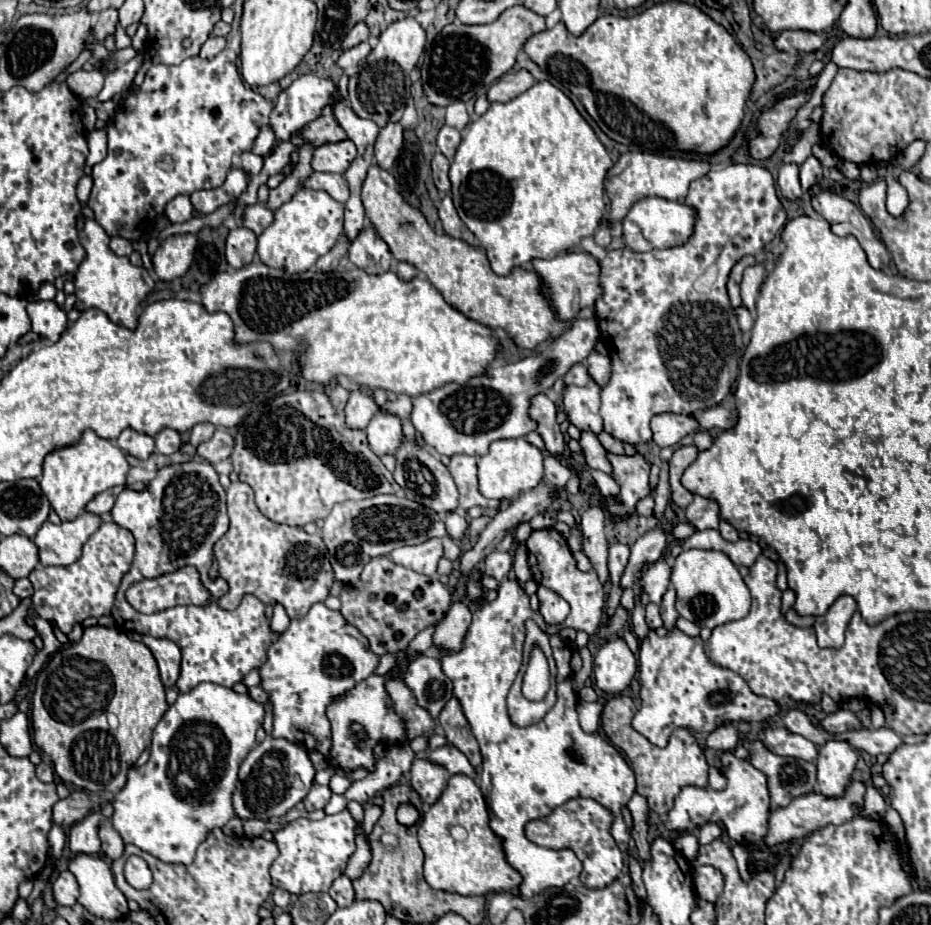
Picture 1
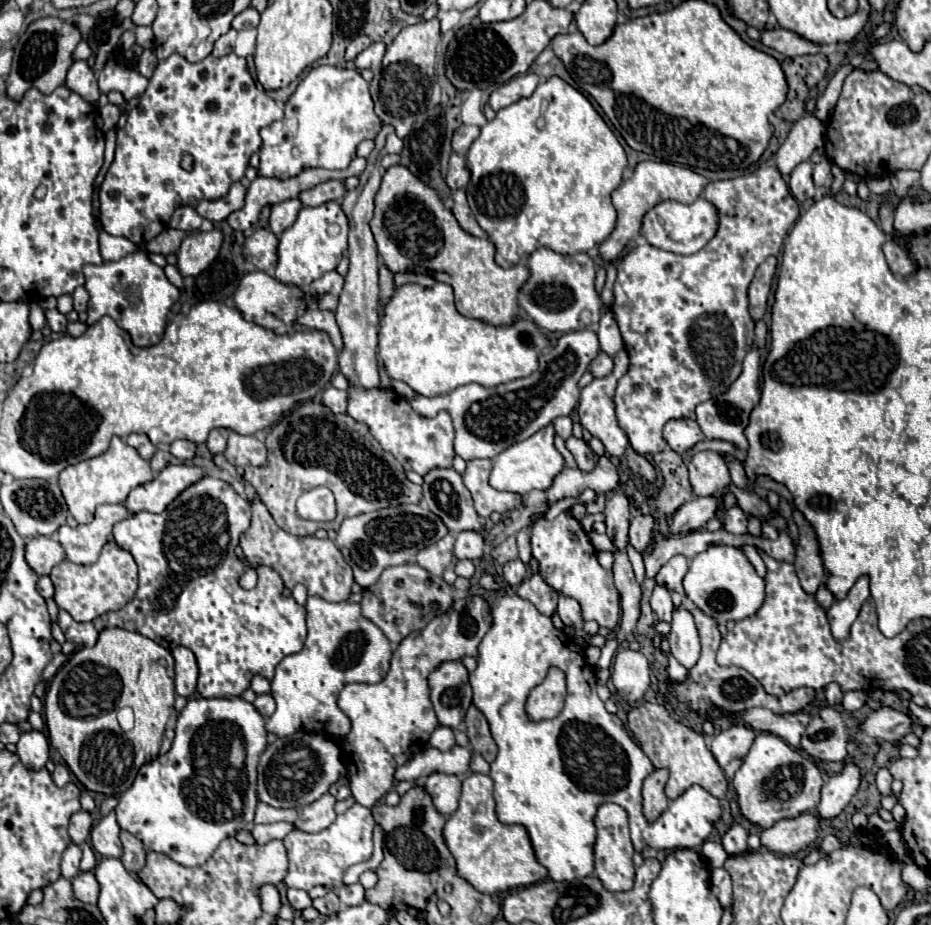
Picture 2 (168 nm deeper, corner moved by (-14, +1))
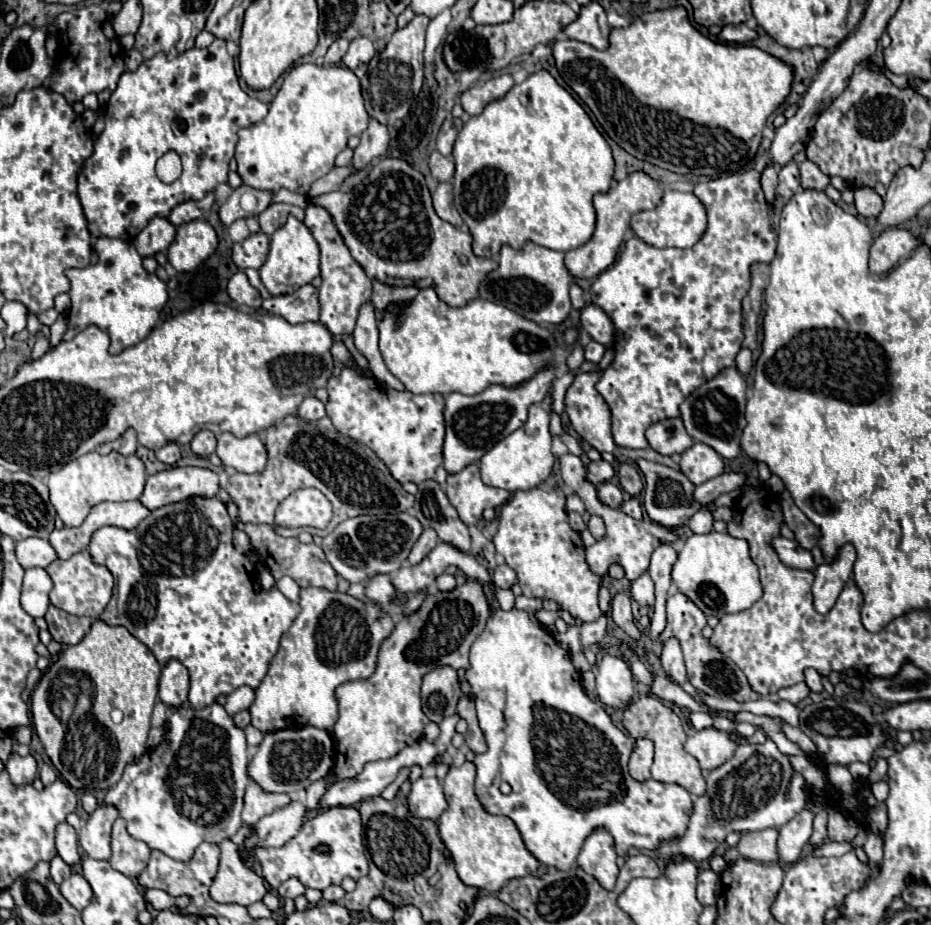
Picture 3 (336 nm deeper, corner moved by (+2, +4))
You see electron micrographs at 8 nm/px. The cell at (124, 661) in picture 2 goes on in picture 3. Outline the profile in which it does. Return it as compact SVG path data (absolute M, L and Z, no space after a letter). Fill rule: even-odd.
M94 621L86 637L78 645L66 647L58 661L48 667L32 693L32 721L52 765L70 787L86 791L110 789L122 777L124 767L144 755L150 717L158 697L158 679L160 665L150 649L132 637L124 627L110 627L102 621ZM108 707L118 707L124 713L124 721L120 725L114 725L108 719Z

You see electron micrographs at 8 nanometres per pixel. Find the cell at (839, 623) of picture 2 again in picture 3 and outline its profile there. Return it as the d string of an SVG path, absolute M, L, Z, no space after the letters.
M846 543L844 547L838 549L832 563L824 561L822 565L816 567L812 595L818 613L828 613L834 607L844 583L852 575L854 561L856 561L856 551L850 543Z

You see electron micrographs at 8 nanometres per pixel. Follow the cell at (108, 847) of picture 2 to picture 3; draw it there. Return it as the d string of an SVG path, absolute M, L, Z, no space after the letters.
M100 805L86 821L80 831L80 845L92 859L110 857L110 831L112 823L120 817L118 809L112 805Z

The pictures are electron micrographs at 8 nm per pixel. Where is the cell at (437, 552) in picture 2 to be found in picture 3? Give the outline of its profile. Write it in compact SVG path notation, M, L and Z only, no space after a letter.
M424 529L422 535L420 535L420 539L416 541L416 545L412 547L408 561L410 561L412 565L420 563L436 545L438 545L438 535L436 535L436 531L434 531L434 529Z

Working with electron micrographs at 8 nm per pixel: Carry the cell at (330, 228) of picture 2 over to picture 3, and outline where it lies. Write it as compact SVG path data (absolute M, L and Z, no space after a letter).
M288 217L286 225L280 227L270 239L270 253L266 263L260 267L260 279L270 295L288 295L302 285L312 283L320 275L320 259L318 259L318 245L310 235L308 227L298 221L296 217Z

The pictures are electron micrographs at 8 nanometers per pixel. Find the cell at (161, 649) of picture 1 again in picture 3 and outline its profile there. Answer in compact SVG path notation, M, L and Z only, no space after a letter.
M170 661L160 675L158 697L166 707L182 707L188 701L188 669L180 661Z

